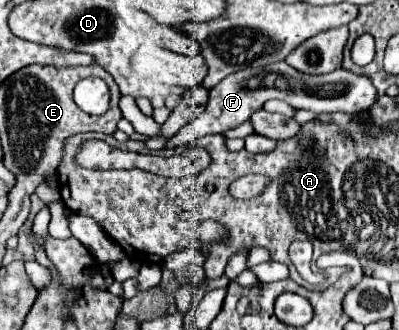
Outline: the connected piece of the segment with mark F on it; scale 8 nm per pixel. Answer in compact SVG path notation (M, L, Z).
M272 63L258 69L244 69L234 75L222 79L216 87L210 89L210 99L204 113L196 115L190 123L186 123L168 143L166 149L176 149L180 145L192 145L196 139L212 133L224 133L232 127L242 125L250 119L250 115L264 107L266 101L280 99L292 105L294 109L308 109L316 115L320 113L366 113L378 99L378 91L372 85L370 77L356 75L352 71L336 69L326 75L304 75L288 63Z

